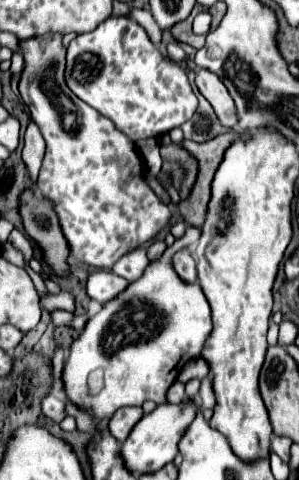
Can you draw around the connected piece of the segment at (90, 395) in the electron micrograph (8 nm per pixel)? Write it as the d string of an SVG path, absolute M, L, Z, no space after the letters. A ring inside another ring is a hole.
M188 226L182 238L150 262L144 274L130 282L102 310L88 318L82 334L72 342L62 370L66 400L108 422L118 408L142 406L146 400L166 404L166 392L176 382L182 366L200 356L212 332L210 304L198 282L182 282L172 270L172 256L186 244L196 242L198 228ZM178 284L184 284L178 290Z

